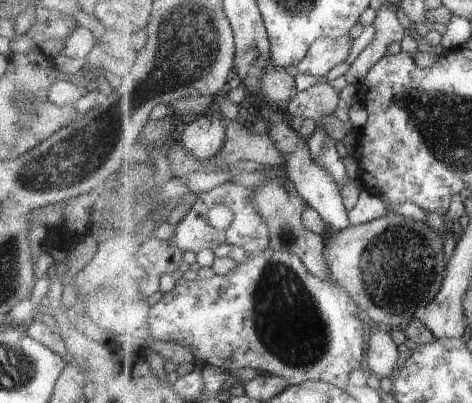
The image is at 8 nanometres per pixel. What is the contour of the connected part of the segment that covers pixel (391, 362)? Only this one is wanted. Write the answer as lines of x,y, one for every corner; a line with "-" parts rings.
377,328
368,340
366,350
368,358
368,370
372,371
378,378
391,376
397,360
399,360
399,348
395,344
395,340
391,338
388,329

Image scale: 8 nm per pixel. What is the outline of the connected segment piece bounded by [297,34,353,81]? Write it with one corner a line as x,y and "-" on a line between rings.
349,34
338,39
318,38
298,64
299,73
313,75
320,81
332,68
349,58
351,46
353,39

